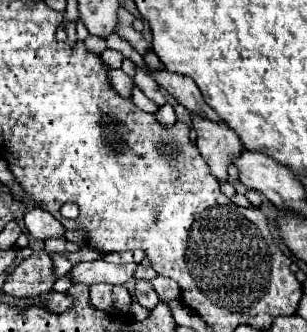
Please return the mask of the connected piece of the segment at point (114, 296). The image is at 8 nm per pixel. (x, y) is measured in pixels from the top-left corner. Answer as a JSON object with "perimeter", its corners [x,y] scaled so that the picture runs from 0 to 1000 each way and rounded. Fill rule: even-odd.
{"perimeter":[[[296,858],[290,864],[296,919],[336,931],[362,949],[407,949],[427,925],[427,889],[401,858]]]}

